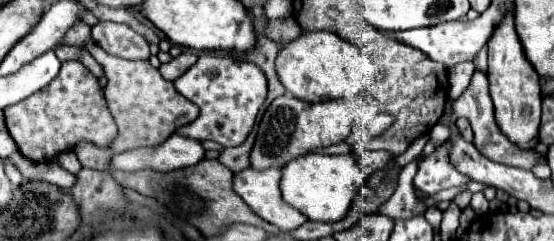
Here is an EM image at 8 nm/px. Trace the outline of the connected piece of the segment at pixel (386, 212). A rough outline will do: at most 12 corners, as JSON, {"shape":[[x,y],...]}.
{"shape":[[416,160],[400,172],[398,188],[372,214],[414,216],[426,206],[416,198]]}

